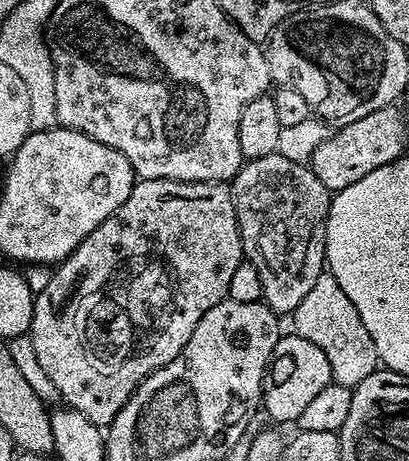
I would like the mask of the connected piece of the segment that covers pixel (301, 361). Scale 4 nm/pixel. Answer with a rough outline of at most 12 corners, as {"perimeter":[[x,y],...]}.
{"perimeter":[[282,334],[265,372],[263,411],[292,424],[327,384],[319,345]]}

